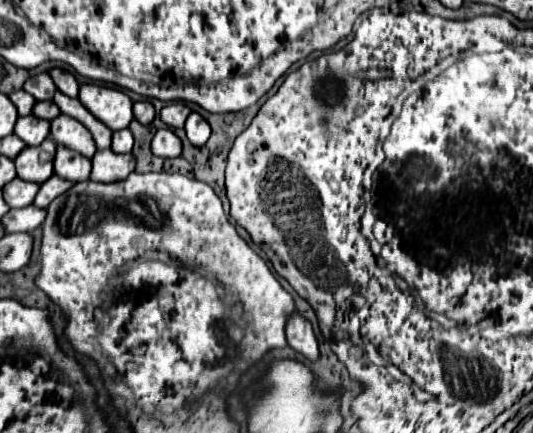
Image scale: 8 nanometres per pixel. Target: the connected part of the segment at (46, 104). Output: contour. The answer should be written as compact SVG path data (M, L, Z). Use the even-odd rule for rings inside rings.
M38 101L32 109L32 113L40 119L46 119L46 121L52 121L54 117L60 115L60 109L58 105L54 105L54 101Z

